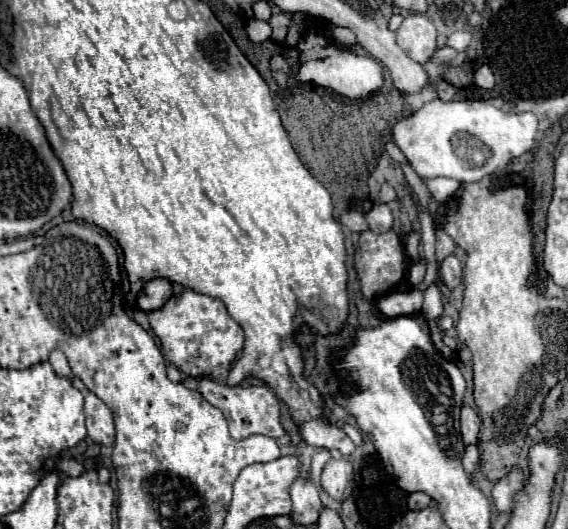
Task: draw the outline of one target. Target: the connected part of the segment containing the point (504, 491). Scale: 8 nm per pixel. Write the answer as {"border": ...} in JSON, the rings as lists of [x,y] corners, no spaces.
{"border":[[[512,469],[504,479],[500,479],[494,489],[492,489],[492,497],[494,497],[494,505],[500,513],[510,513],[514,507],[514,495],[518,491],[522,491],[526,483],[526,477],[522,473],[522,469]]]}

